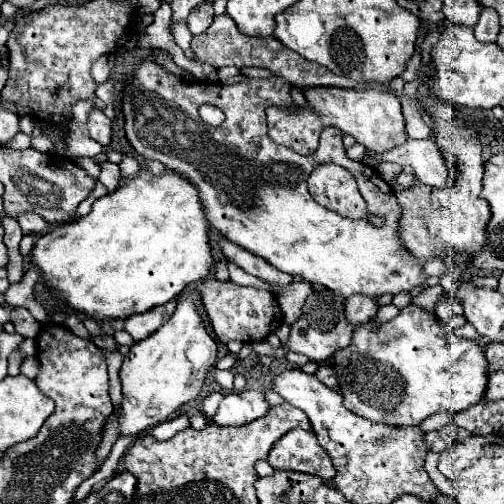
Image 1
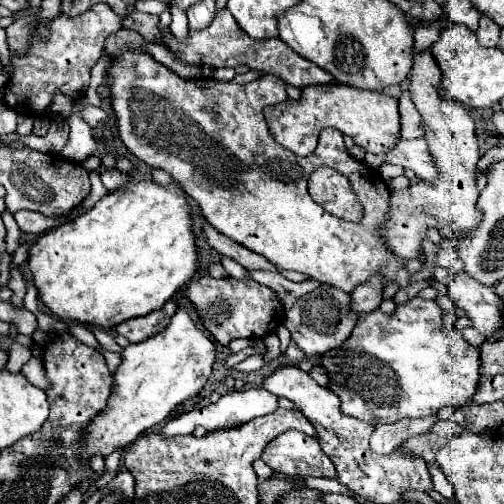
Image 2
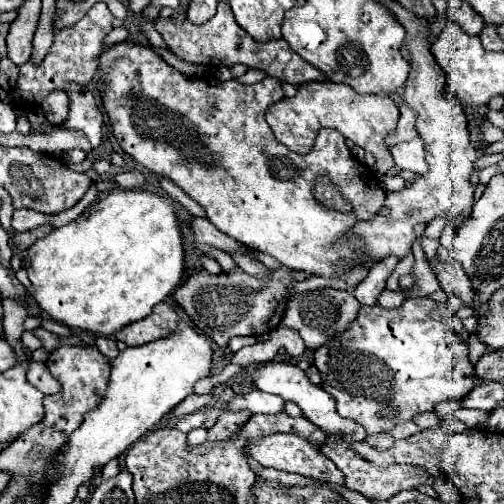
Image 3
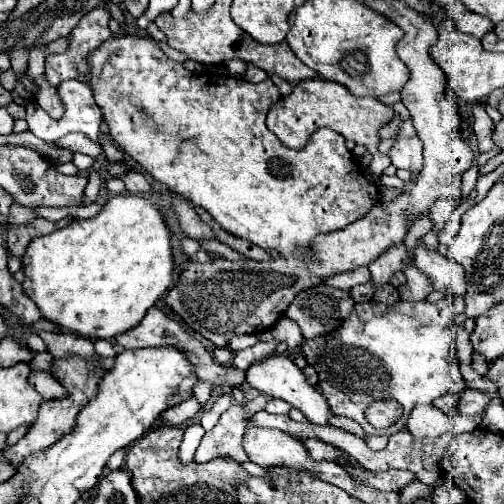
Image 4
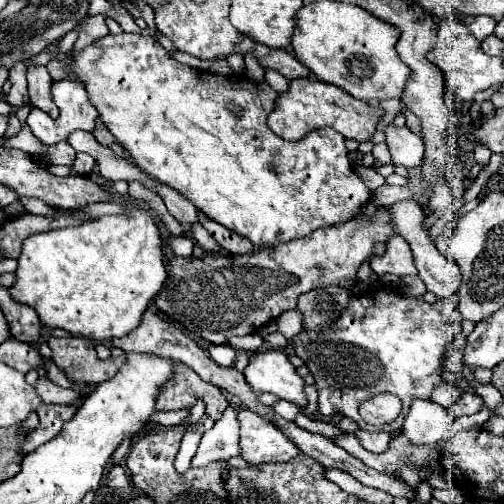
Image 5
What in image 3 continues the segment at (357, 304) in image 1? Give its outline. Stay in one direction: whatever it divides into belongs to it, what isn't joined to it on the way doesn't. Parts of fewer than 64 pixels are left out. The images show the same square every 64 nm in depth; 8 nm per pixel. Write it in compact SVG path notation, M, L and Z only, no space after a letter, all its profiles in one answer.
M386 256L378 264L372 264L368 276L354 288L354 296L362 306L374 306L378 302L378 296L384 290L384 284L392 270L396 268L398 258L396 256Z

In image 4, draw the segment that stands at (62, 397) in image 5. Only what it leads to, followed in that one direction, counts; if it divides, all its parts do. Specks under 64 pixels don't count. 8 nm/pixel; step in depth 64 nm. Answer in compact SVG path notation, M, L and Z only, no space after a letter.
M34 370L30 374L30 384L42 394L44 400L52 400L52 398L62 398L66 394L64 386L60 382L54 380L54 376L46 370Z

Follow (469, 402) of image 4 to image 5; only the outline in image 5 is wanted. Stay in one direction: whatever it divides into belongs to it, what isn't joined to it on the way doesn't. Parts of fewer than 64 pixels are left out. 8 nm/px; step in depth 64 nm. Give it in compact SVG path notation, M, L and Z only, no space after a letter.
M462 392L460 398L452 404L450 412L452 416L470 416L470 414L476 414L478 410L484 408L484 400L474 394L474 392Z

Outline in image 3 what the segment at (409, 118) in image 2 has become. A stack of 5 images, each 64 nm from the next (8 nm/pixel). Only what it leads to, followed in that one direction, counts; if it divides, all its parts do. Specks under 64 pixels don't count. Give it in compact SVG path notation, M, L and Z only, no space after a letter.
M400 104L400 120L396 132L388 138L388 146L394 146L402 140L412 140L418 136L416 130L416 112L412 112L406 104Z

